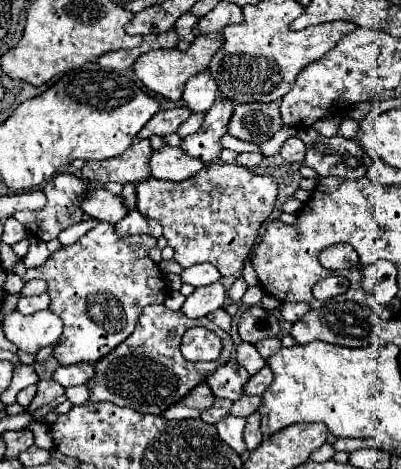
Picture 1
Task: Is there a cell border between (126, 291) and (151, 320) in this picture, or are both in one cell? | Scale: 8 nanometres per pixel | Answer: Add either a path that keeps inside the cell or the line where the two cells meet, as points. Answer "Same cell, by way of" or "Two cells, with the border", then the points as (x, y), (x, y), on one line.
Two cells, with the border (119, 344), (131, 337), (136, 325), (139, 323), (139, 318), (142, 316), (145, 306), (154, 303), (164, 303)

